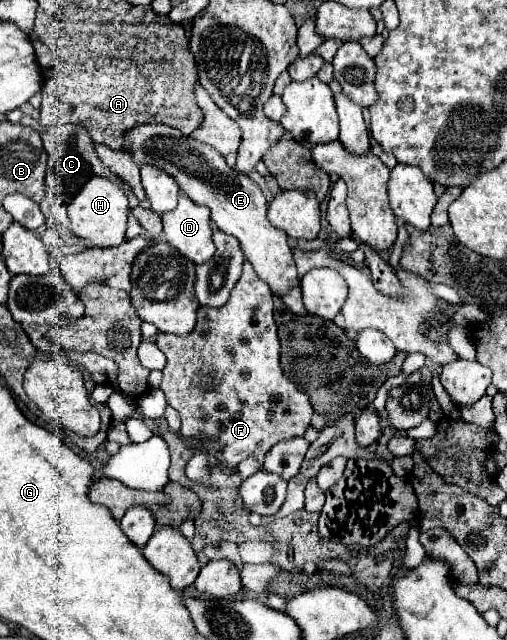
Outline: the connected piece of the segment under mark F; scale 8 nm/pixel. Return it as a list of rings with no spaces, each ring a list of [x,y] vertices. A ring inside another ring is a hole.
[[[244,262],[242,278],[240,278],[238,284],[234,286],[234,292],[230,294],[230,300],[228,300],[228,304],[226,304],[224,308],[220,308],[220,310],[216,310],[216,308],[198,308],[196,326],[194,326],[194,330],[192,330],[190,334],[186,334],[186,336],[176,336],[176,334],[164,334],[164,332],[160,332],[156,338],[158,338],[156,346],[158,346],[158,348],[166,354],[166,358],[168,358],[168,362],[166,362],[164,370],[162,370],[164,378],[162,378],[160,388],[162,388],[164,394],[168,396],[168,404],[170,404],[172,408],[176,408],[176,410],[180,412],[180,416],[182,416],[182,430],[180,430],[182,438],[186,438],[186,440],[194,440],[194,438],[196,438],[196,440],[212,440],[212,442],[216,442],[216,444],[220,446],[220,450],[222,450],[222,456],[224,456],[226,464],[228,464],[230,468],[236,468],[236,466],[238,466],[244,458],[248,458],[248,456],[258,458],[258,462],[262,464],[262,462],[264,462],[264,454],[266,454],[274,444],[278,444],[280,440],[304,436],[306,428],[310,426],[312,406],[310,406],[310,402],[308,402],[308,396],[306,396],[304,392],[300,392],[300,390],[294,386],[294,382],[290,382],[290,380],[282,374],[282,368],[280,368],[280,340],[278,340],[278,334],[276,334],[274,316],[272,316],[272,290],[266,286],[264,280],[258,278],[258,274],[254,272],[254,268],[252,268],[248,262]]]

